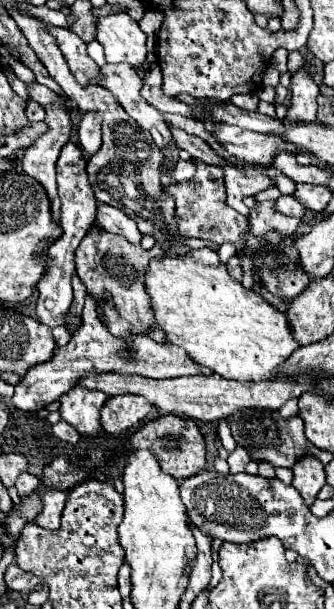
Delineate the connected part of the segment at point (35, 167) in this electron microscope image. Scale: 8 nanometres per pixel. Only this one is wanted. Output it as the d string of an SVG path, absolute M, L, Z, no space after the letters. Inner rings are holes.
M29 83L29 85L27 85L27 93L29 93L31 101L39 103L39 105L45 109L45 113L47 113L47 115L45 115L47 131L45 131L41 137L37 137L37 139L31 143L31 147L27 147L25 157L21 159L21 167L23 167L23 171L25 171L29 177L37 179L37 181L45 187L45 191L47 191L47 195L49 195L49 199L51 199L53 219L55 219L55 221L59 221L59 207L61 207L61 199L57 197L55 163L57 163L57 157L59 157L59 153L61 153L63 145L65 145L65 143L69 143L69 139L71 139L73 121L71 121L71 115L69 115L67 103L65 103L65 101L63 101L57 93L53 93L51 89L47 89L45 85L41 85L41 83Z

